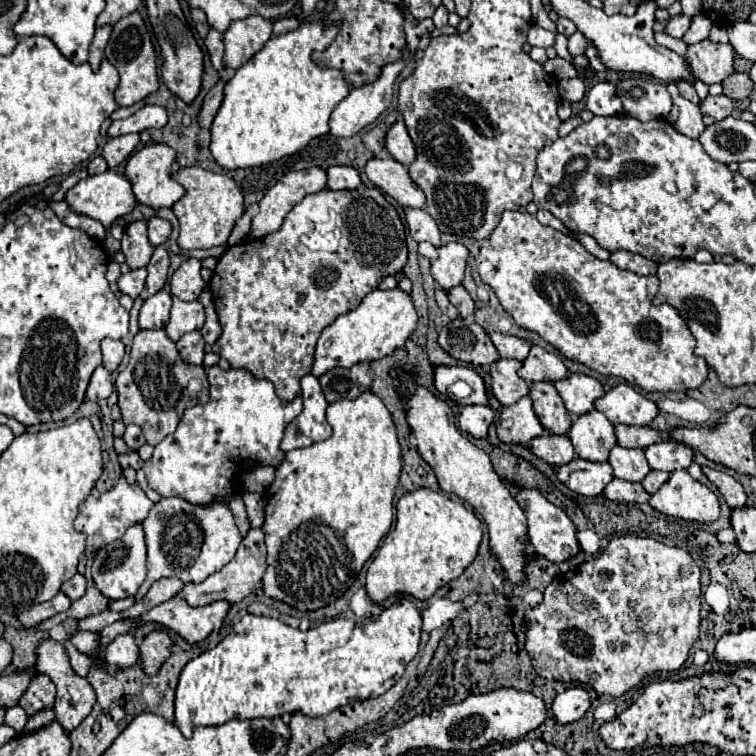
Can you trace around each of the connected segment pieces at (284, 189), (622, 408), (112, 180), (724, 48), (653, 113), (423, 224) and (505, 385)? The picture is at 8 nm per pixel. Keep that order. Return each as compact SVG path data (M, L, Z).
M312 167L304 171L286 173L260 201L260 211L252 219L252 227L248 239L266 237L282 227L284 217L292 211L296 203L300 203L306 195L318 193L326 187L324 169Z
M620 383L606 391L604 397L594 401L594 407L604 413L612 425L648 425L658 415L654 401L646 399L626 383Z
M106 171L106 173L98 173L98 175L92 175L92 177L86 177L86 179L80 179L64 197L64 201L68 203L70 211L74 213L80 213L80 215L88 215L92 219L98 219L108 232L112 223L130 213L138 203L136 203L136 197L130 189L130 181L126 181L126 177L122 177L118 171Z
M706 39L688 47L688 59L692 61L694 77L702 79L706 85L722 83L728 75L734 73L734 49L730 45L712 43Z
M626 79L618 83L618 93L624 103L624 111L638 121L666 119L672 107L672 99L670 93L666 91L666 83L660 81Z
M406 209L406 223L414 241L428 241L434 247L440 245L440 231L436 221L424 209Z
M498 359L490 365L492 393L502 405L514 405L514 401L528 395L528 383L518 377L520 365L516 359Z

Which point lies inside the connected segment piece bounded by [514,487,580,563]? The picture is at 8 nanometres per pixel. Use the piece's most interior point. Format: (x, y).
(553, 535)

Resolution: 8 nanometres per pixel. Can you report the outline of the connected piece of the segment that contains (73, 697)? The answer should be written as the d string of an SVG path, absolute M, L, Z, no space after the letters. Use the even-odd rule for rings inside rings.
M40 641L40 645L34 649L34 655L36 655L34 669L38 669L38 673L52 675L52 681L58 687L58 697L56 697L56 705L54 705L56 721L62 725L62 729L66 733L70 733L74 727L78 727L90 715L90 711L92 711L92 707L96 703L96 693L92 689L92 685L88 683L88 679L78 677L72 671L70 659L68 659L68 655L66 655L66 651L64 651L64 647L60 643L56 643L56 641Z

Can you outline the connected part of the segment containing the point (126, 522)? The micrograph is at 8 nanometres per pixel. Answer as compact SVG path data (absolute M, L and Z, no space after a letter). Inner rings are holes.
M124 475L118 477L116 485L110 491L98 493L98 495L90 493L84 499L84 503L80 505L80 511L78 511L78 517L76 517L76 523L74 523L78 533L86 533L84 555L92 555L100 547L122 539L122 535L126 533L128 527L132 527L136 523L142 523L148 517L148 511L152 507L154 507L154 503L146 497L146 493L140 489L140 485L138 483L130 485Z

